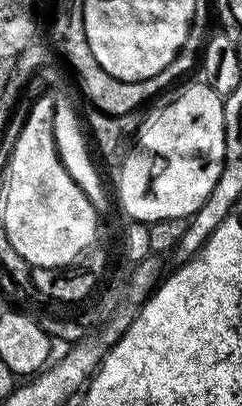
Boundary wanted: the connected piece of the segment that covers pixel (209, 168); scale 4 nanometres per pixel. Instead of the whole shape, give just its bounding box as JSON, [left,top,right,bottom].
[119,81,226,224]

